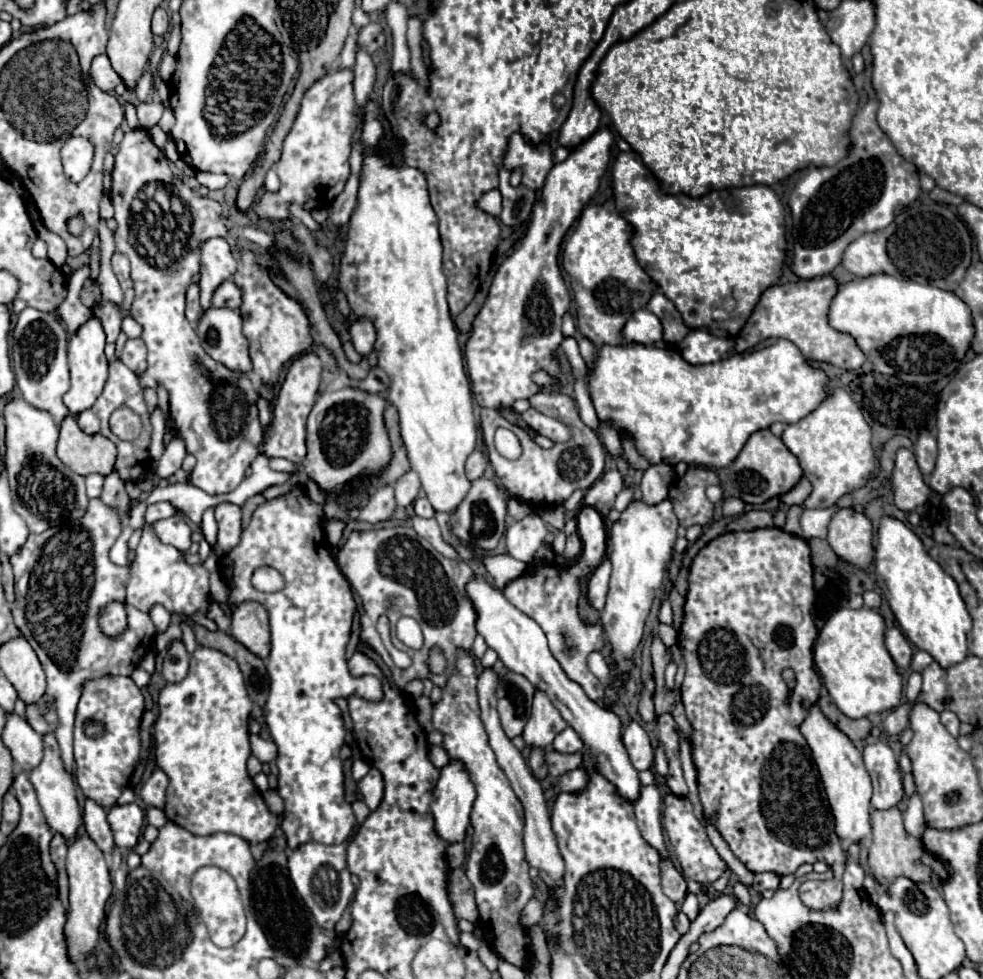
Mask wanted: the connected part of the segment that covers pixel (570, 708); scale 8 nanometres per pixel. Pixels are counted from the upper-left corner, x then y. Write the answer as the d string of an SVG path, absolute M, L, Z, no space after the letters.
M475 574L471 578L471 582L467 582L465 590L467 590L469 600L473 602L475 612L477 612L475 628L485 638L487 646L493 648L499 654L501 662L511 672L523 674L533 686L537 686L543 692L547 692L551 702L559 708L561 716L569 722L571 728L575 728L575 732L583 738L585 746L593 752L599 772L609 782L613 782L617 786L617 792L621 796L625 796L627 800L635 802L637 796L639 796L639 786L641 786L639 772L633 768L633 764L631 764L631 760L627 756L627 750L625 750L625 746L621 742L621 722L613 714L613 710L589 700L587 694L583 692L583 688L579 684L571 682L565 676L565 672L561 670L561 666L557 664L557 660L549 652L547 638L545 638L543 630L539 628L539 624L535 620L527 618L515 606L511 606L511 602L507 602L507 598L503 596L501 590L493 588L481 574Z

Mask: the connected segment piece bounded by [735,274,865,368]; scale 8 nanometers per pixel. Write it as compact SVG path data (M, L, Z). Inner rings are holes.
M827 274L821 278L811 280L799 280L799 282L787 282L779 286L769 286L761 300L757 302L751 318L743 326L743 330L735 338L735 352L747 352L753 346L757 346L765 338L787 338L791 340L807 360L813 360L813 356L821 356L821 362L829 362L837 368L861 368L865 364L865 354L859 350L857 342L843 332L837 332L829 326L827 314L829 304L833 296L839 290L839 282L835 276ZM839 358L839 364L837 364Z

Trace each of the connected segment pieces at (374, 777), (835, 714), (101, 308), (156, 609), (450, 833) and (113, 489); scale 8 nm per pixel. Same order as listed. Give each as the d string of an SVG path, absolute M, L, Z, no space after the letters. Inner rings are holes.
M371 766L367 776L359 782L359 790L363 794L365 804L371 810L375 810L379 806L379 802L383 800L383 776L381 776L381 772L375 766Z
M821 696L819 698L819 702L821 702L821 710L823 710L823 714L841 730L841 732L845 732L853 742L857 742L857 740L863 740L867 734L869 734L869 730L871 730L871 722L869 722L869 718L859 718L859 720L851 720L851 718L847 718L833 702L831 702L831 698L829 696Z
M99 302L93 308L93 316L99 318L99 322L103 322L103 332L107 334L107 344L115 342L121 330L121 322L127 316L127 312L121 312L115 304L111 302Z
M159 604L151 607L149 615L153 623L155 623L157 633L164 632L171 622L171 614Z
M451 758L447 762L447 766L441 768L441 776L439 776L437 788L433 792L433 802L431 802L431 810L433 810L433 816L435 816L435 828L437 828L437 834L443 840L453 844L453 842L461 842L465 838L473 802L475 802L475 786L469 780L467 768L463 766L463 762Z
M113 470L111 474L105 476L105 484L103 484L103 494L101 494L103 502L117 508L121 514L121 520L127 520L127 512L129 512L129 496L125 492L125 484L119 478L119 474Z

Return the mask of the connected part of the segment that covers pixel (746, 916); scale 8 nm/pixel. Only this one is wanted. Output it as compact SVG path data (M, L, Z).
M737 906L735 910L731 910L731 914L725 918L725 922L717 930L701 934L699 950L695 954L701 956L705 950L721 946L721 944L743 946L745 950L755 950L755 952L765 954L767 958L779 962L775 942L767 936L761 922L755 920L743 906Z

